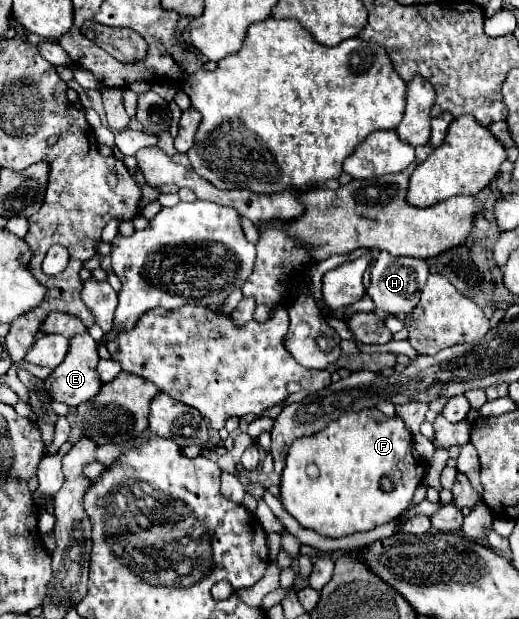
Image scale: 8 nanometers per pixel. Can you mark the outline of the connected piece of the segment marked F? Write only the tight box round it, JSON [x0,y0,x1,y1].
[280,409,426,537]

